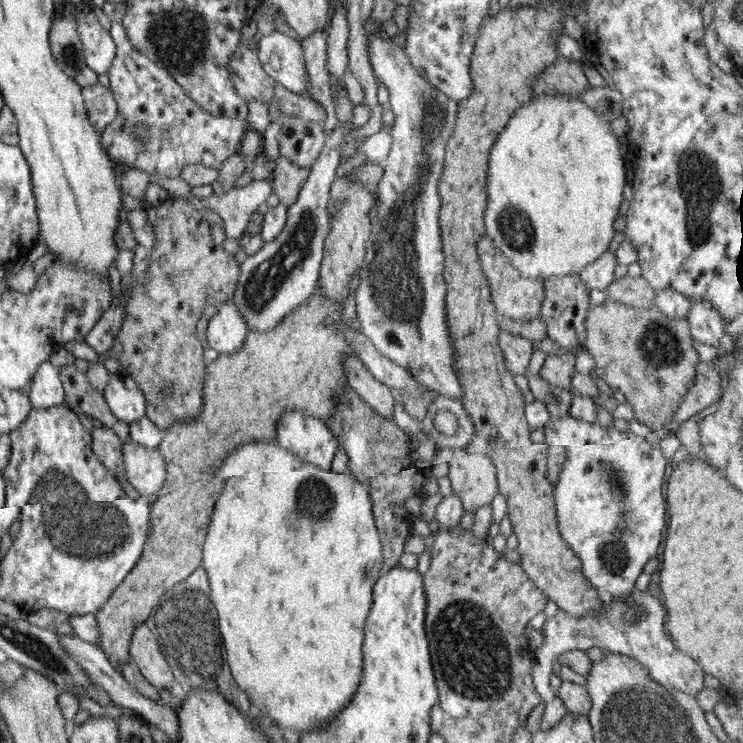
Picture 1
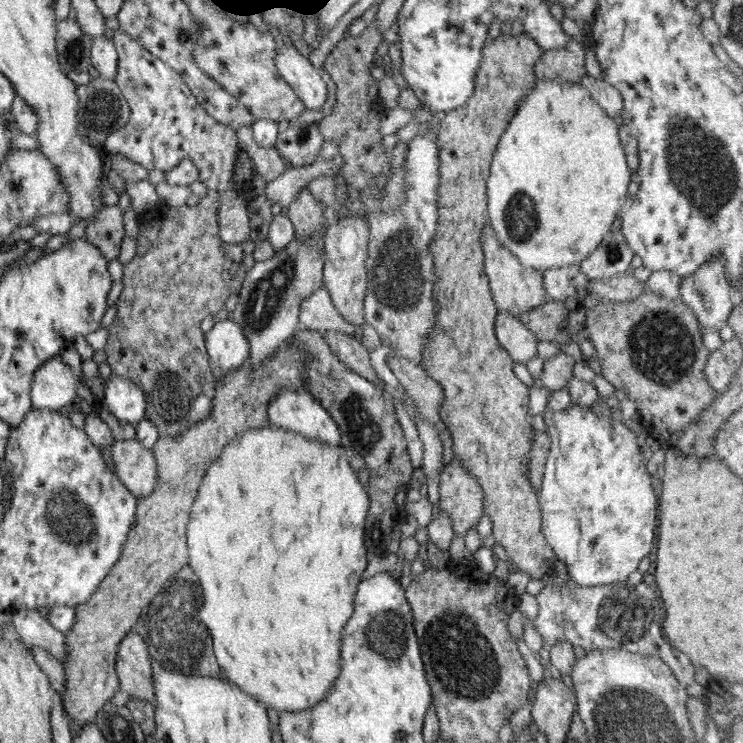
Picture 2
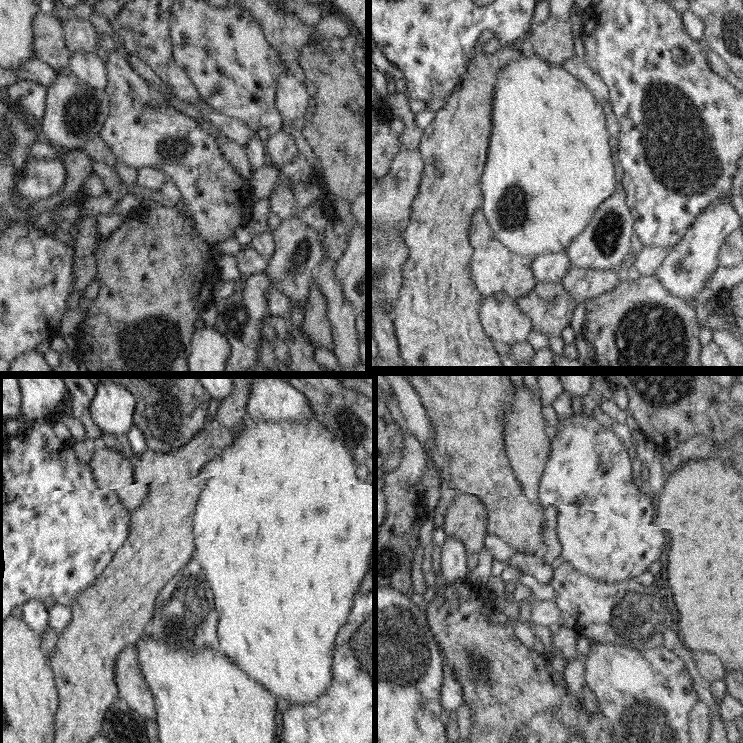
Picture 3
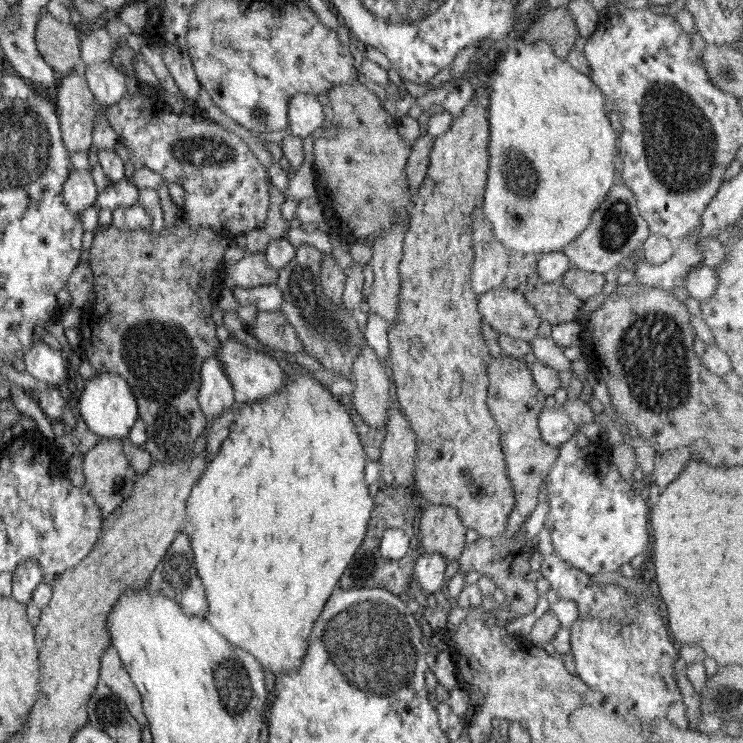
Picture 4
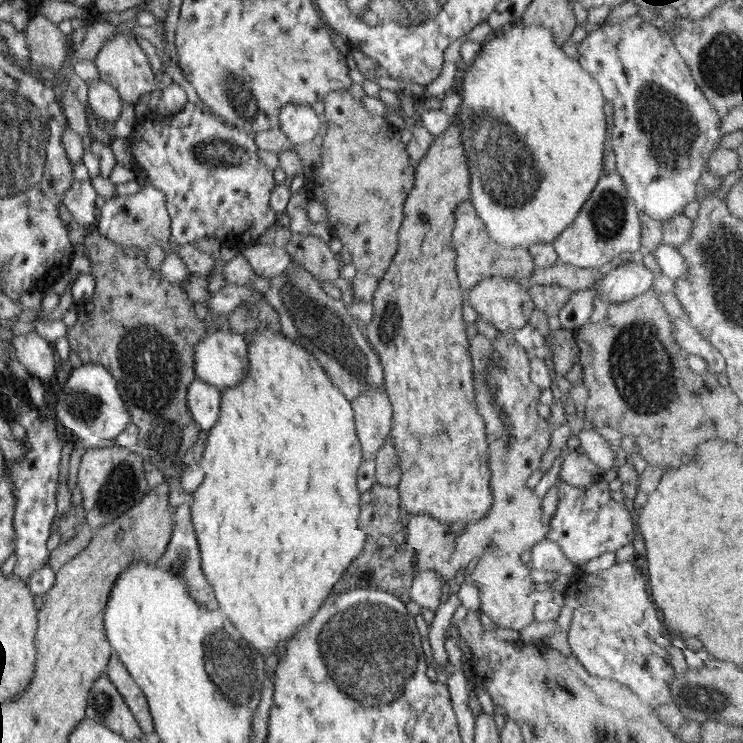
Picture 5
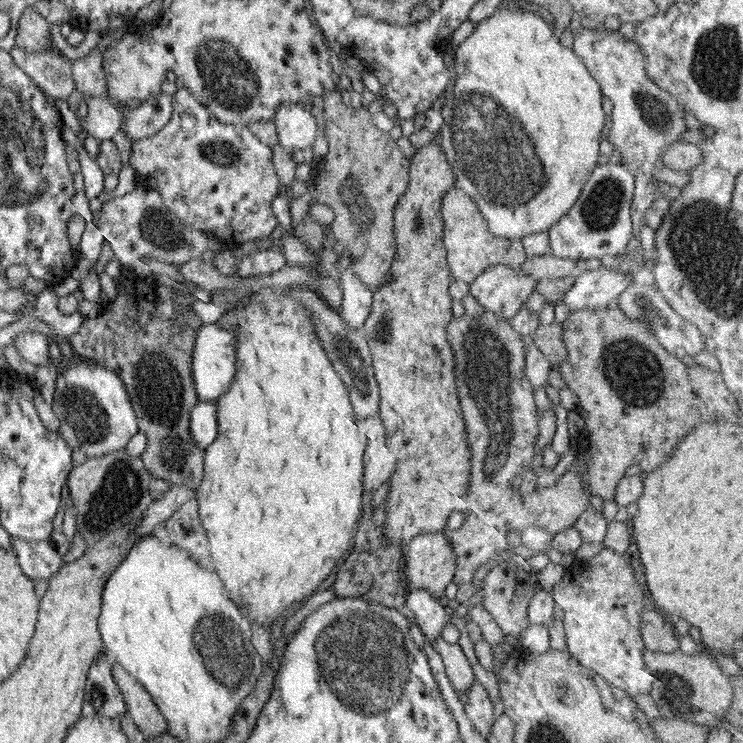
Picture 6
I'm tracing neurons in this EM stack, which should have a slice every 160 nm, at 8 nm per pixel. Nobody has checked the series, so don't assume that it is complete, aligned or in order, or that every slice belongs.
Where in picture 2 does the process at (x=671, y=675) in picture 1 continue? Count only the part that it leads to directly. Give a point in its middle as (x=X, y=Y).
(x=624, y=616)

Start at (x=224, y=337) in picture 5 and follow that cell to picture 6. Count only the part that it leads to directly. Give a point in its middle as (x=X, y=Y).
(x=214, y=366)

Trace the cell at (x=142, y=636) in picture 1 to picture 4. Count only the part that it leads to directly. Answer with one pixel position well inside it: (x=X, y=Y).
(x=112, y=672)

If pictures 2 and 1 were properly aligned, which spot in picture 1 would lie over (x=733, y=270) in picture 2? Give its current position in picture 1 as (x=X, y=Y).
(x=725, y=271)

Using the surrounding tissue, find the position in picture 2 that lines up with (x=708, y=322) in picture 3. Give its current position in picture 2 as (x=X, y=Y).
(x=716, y=328)

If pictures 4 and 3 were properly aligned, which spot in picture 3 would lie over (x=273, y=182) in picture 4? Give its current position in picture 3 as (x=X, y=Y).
(x=258, y=181)

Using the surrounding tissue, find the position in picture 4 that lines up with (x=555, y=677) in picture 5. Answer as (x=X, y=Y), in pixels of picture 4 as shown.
(x=550, y=675)

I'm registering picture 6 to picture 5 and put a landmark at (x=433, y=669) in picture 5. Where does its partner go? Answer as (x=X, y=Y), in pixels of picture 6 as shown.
(x=435, y=672)

